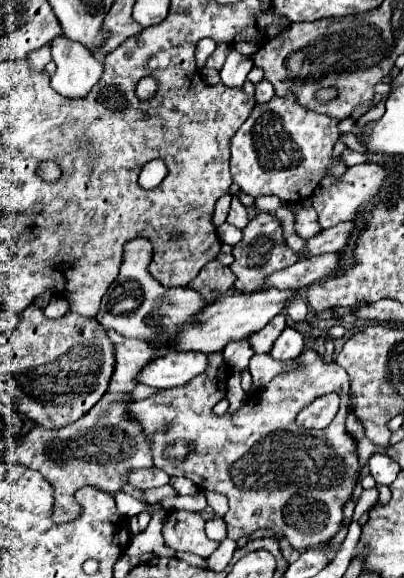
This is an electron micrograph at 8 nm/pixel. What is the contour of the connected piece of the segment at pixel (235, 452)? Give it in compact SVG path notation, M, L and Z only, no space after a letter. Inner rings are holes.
M306 351L300 355L306 371L288 371L274 377L264 391L250 395L244 401L244 407L236 417L216 417L212 413L213 404L226 395L229 369L222 353L211 353L208 359L208 369L186 385L130 405L132 417L142 423L148 435L152 435L156 467L168 475L188 477L202 489L226 495L230 511L224 515L224 521L228 537L234 541L244 537L250 539L258 529L270 529L274 535L284 535L298 553L330 541L342 527L342 509L352 497L360 471L356 439L345 426L350 391L350 379L345 369L336 363L328 365L316 353ZM312 383L314 395L310 391ZM331 392L340 395L340 411L334 421L322 431L298 427L294 421L296 413L310 403L312 397ZM169 424L170 431L164 433L164 425ZM178 439L192 445L192 451L182 461L164 455L166 447Z

